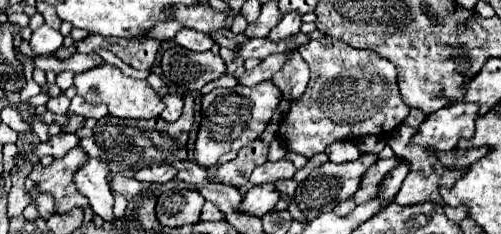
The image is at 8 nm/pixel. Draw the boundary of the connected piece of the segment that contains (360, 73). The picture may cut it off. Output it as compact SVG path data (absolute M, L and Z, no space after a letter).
M330 36L310 40L298 52L310 66L310 82L304 96L290 106L280 122L278 138L282 136L290 152L312 158L336 140L354 140L370 134L384 138L408 116L408 110L398 110L394 66L376 52L352 48Z

